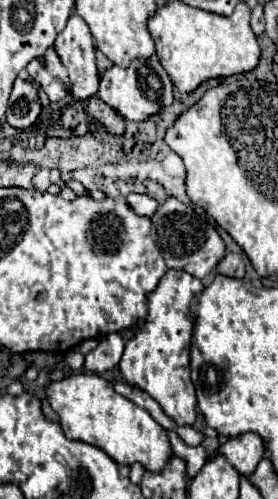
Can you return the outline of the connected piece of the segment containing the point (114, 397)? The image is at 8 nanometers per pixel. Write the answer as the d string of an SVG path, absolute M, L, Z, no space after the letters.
M76 373L44 387L50 407L58 413L62 431L68 439L78 439L106 451L122 465L142 463L148 471L162 471L172 455L166 431L150 413L112 389L112 383L96 373Z

